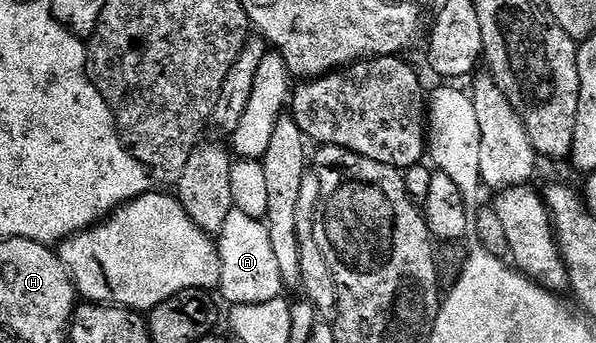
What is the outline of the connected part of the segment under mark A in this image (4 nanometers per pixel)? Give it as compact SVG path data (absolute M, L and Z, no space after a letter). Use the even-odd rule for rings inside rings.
M235 207L228 213L219 229L221 235L217 237L217 246L222 267L220 292L223 291L227 297L234 297L232 300L236 304L259 304L282 296L285 276L271 241L268 222L249 216Z

